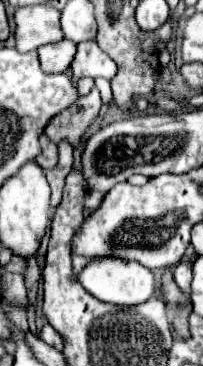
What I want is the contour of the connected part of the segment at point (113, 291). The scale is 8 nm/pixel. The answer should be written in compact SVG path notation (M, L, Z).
M104 259L104 261L90 261L86 269L80 273L82 287L104 303L114 305L138 305L152 299L160 287L160 279L154 271L146 269L140 263L124 261L124 259Z

